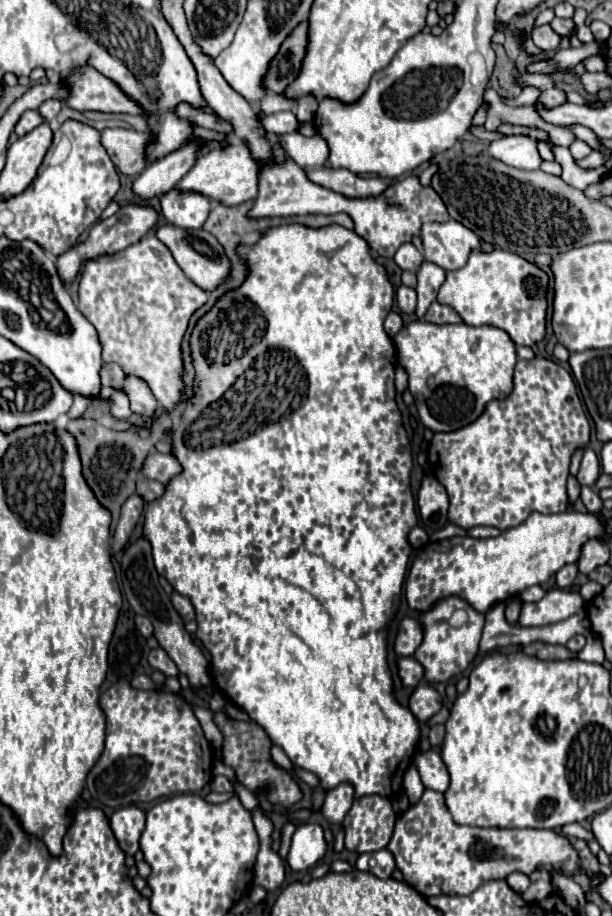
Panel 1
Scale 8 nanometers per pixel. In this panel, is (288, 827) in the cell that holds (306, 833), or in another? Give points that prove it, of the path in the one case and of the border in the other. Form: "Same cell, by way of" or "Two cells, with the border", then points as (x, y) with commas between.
Two cells, with the border (284, 860), (287, 857), (287, 854), (289, 853), (293, 834), (297, 831), (298, 827)

